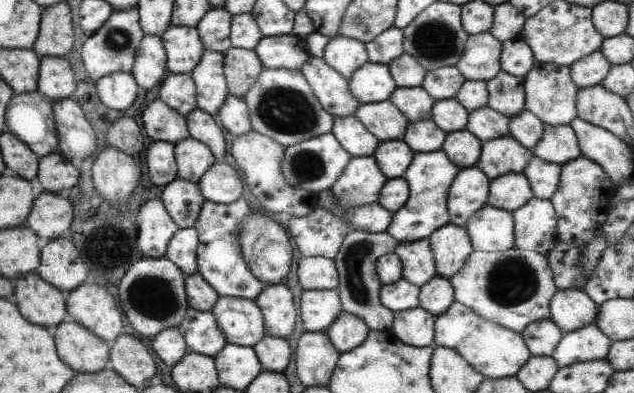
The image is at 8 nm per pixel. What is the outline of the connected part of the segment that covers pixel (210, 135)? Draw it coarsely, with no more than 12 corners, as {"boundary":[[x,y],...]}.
{"boundary":[[196,108],[185,117],[189,138],[222,163],[224,136],[216,119]]}

